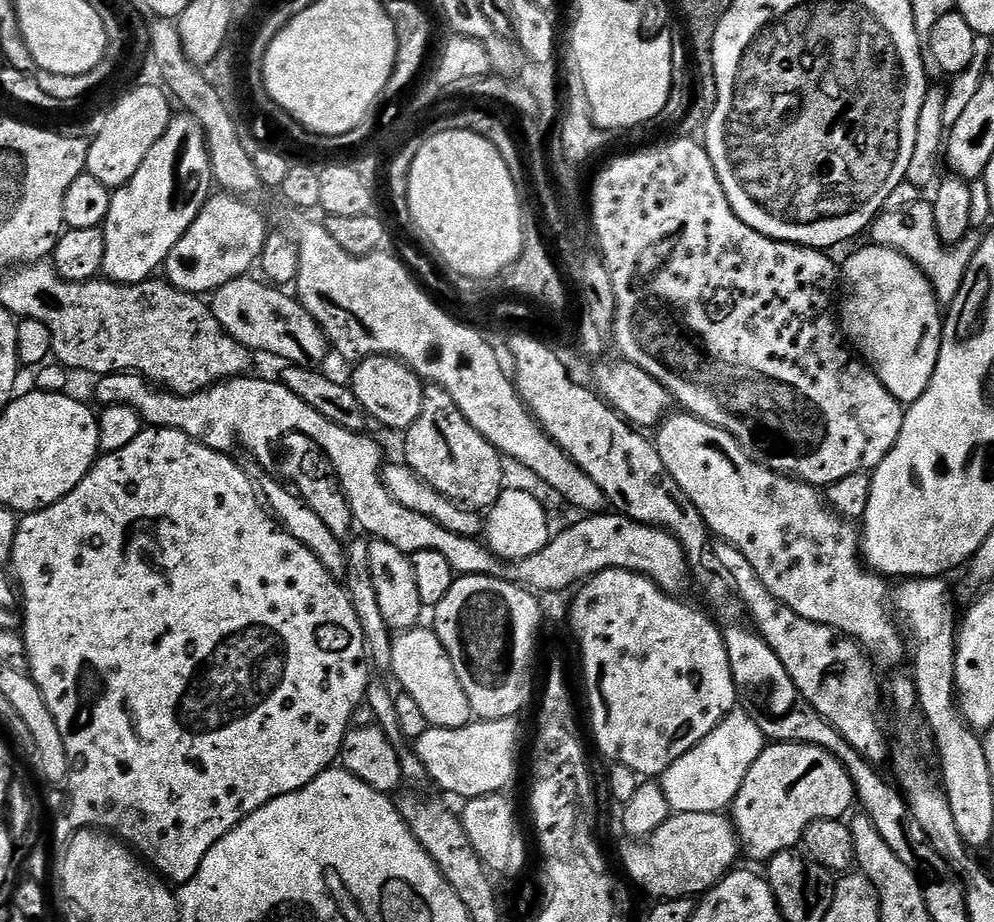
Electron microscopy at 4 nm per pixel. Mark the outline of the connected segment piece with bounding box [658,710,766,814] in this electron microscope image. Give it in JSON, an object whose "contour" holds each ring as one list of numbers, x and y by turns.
{"contour":[[733,710,720,721,713,732,706,734,678,762,666,769,659,777,660,789,666,794,666,802,673,813,710,814,723,813,731,809,732,799,738,794,750,766,762,754,766,747,766,738,758,730,758,722,750,718,743,710]]}

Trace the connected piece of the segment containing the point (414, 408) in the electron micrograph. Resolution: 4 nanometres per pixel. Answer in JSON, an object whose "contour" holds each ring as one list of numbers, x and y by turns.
{"contour":[[367,356,355,365,350,387,365,413,388,428,407,428,415,422,424,401,425,385,416,373,392,356]]}

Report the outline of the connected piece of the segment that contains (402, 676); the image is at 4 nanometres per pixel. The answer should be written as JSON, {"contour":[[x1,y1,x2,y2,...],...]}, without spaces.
{"contour":[[424,627,401,631,393,639,391,675,396,675,399,687,418,702,431,727,461,728,471,724,474,717,470,698,466,698,466,690,462,690,462,682,458,682,458,674,454,674,454,666,435,631]]}

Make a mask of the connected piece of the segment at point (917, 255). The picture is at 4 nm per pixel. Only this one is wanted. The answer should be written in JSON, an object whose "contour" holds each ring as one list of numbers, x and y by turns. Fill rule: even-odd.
{"contour":[[931,203,908,204,905,208,896,208,893,212,881,211,870,225,871,243,882,248,893,248,907,260,912,261,920,273,932,284,932,291,941,305,951,305,964,281,964,272,968,268,969,257,948,256,949,249,937,238,933,222]]}

